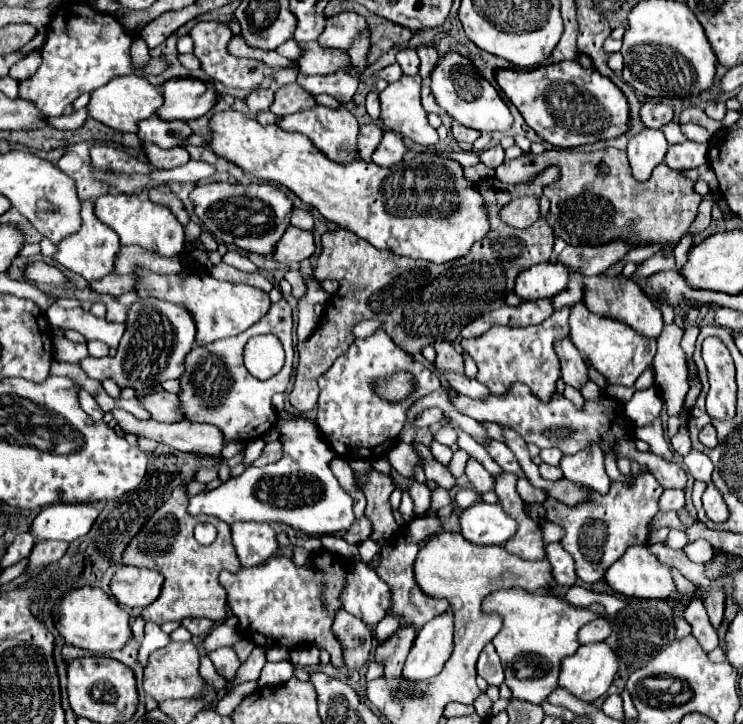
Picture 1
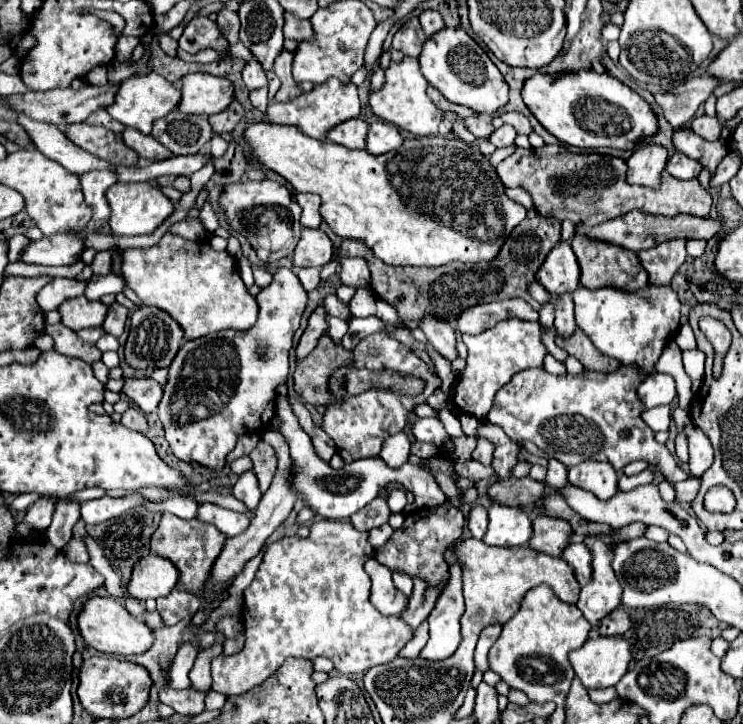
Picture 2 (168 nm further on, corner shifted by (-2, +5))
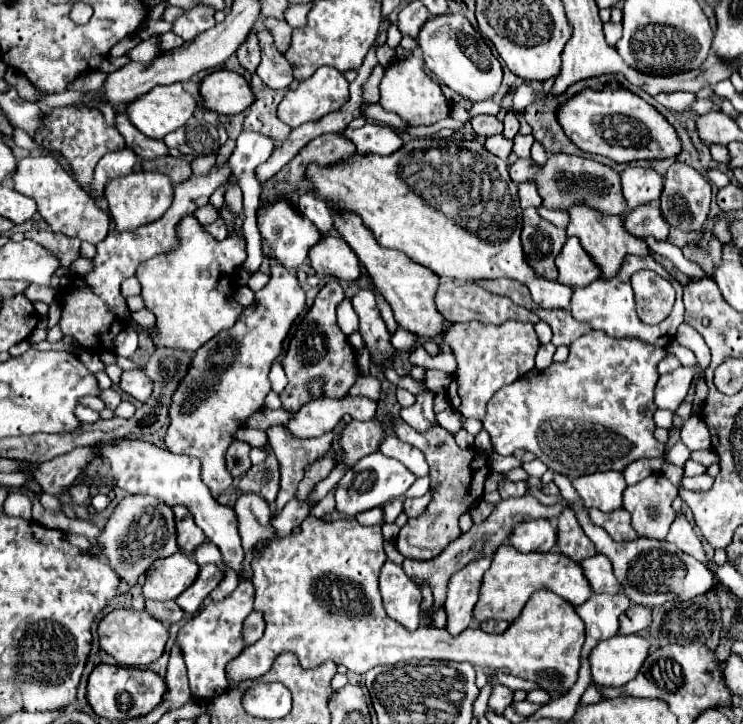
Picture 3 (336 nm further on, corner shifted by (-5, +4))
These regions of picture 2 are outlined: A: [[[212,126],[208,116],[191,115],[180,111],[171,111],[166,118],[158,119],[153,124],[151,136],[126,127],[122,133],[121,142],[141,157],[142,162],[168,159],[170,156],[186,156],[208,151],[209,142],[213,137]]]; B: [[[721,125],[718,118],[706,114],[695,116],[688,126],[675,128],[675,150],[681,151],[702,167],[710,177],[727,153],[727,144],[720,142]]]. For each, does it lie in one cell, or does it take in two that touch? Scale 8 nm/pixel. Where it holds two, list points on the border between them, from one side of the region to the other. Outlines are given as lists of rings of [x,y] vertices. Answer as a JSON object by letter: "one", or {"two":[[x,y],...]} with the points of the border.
{"A":{"two":[[151,136],[161,142],[173,155]]},"B":{"two":[[686,126],[706,140],[719,141]]}}

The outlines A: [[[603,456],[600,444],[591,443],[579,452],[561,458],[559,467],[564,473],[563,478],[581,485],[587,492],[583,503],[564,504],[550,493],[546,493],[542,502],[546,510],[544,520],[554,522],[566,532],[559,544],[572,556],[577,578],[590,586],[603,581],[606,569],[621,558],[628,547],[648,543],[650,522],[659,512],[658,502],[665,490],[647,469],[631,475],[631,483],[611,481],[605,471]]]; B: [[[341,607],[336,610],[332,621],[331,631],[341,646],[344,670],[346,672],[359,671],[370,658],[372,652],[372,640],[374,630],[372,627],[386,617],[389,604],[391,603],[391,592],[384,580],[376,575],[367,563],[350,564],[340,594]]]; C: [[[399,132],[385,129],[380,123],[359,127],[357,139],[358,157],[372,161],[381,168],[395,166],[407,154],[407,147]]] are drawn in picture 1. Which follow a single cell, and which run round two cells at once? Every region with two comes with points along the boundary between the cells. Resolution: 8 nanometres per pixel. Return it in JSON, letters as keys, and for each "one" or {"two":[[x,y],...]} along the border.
{"A":{"two":[[611,481],[609,487],[603,493],[591,487],[581,485]]},"B":{"two":[[341,608],[357,616],[372,626]]},"C":{"two":[[384,128],[382,138],[371,154],[371,160]]}}

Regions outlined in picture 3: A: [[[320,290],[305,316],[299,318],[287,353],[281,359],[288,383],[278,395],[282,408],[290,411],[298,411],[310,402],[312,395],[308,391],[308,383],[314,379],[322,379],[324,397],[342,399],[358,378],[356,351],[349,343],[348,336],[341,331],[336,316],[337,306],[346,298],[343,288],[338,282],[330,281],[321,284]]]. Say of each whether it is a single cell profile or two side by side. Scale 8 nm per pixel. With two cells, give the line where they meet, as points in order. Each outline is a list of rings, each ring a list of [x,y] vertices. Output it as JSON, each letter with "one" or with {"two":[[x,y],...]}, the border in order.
{"A":"one"}

